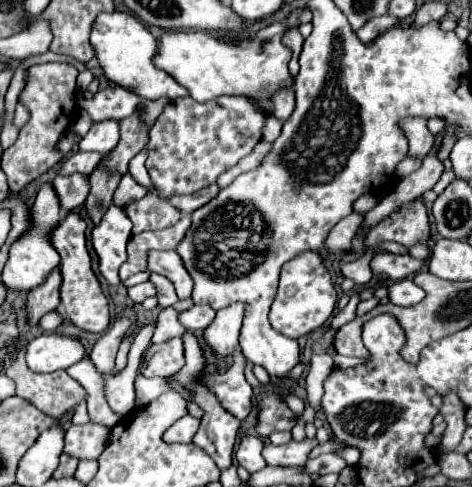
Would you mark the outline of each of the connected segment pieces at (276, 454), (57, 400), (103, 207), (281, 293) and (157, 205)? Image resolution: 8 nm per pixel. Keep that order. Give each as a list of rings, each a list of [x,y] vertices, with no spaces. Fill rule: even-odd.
[[[291,440],[289,444],[275,446],[271,442],[265,444],[263,448],[263,458],[267,466],[283,466],[283,468],[293,468],[293,466],[303,466],[307,462],[307,454],[317,446],[317,440],[303,440],[295,442]]]
[[[25,350],[17,354],[7,376],[17,384],[17,396],[29,400],[53,418],[61,418],[69,408],[85,398],[85,388],[67,372],[35,374],[25,364]]]
[[[95,170],[93,176],[89,176],[91,182],[91,190],[89,196],[85,200],[85,210],[89,214],[89,218],[93,220],[93,224],[97,226],[103,218],[103,214],[107,212],[107,208],[111,206],[111,198],[115,188],[119,186],[121,178],[109,178],[109,174],[105,174],[103,170]]]
[[[303,252],[281,268],[279,290],[269,312],[269,322],[277,332],[289,338],[299,338],[321,328],[331,316],[335,302],[337,302],[337,292],[331,282],[331,274],[323,264],[323,256],[313,252]]]
[[[145,194],[141,200],[125,206],[125,214],[133,222],[133,234],[169,228],[181,218],[181,212],[177,208],[157,198],[155,194]]]

